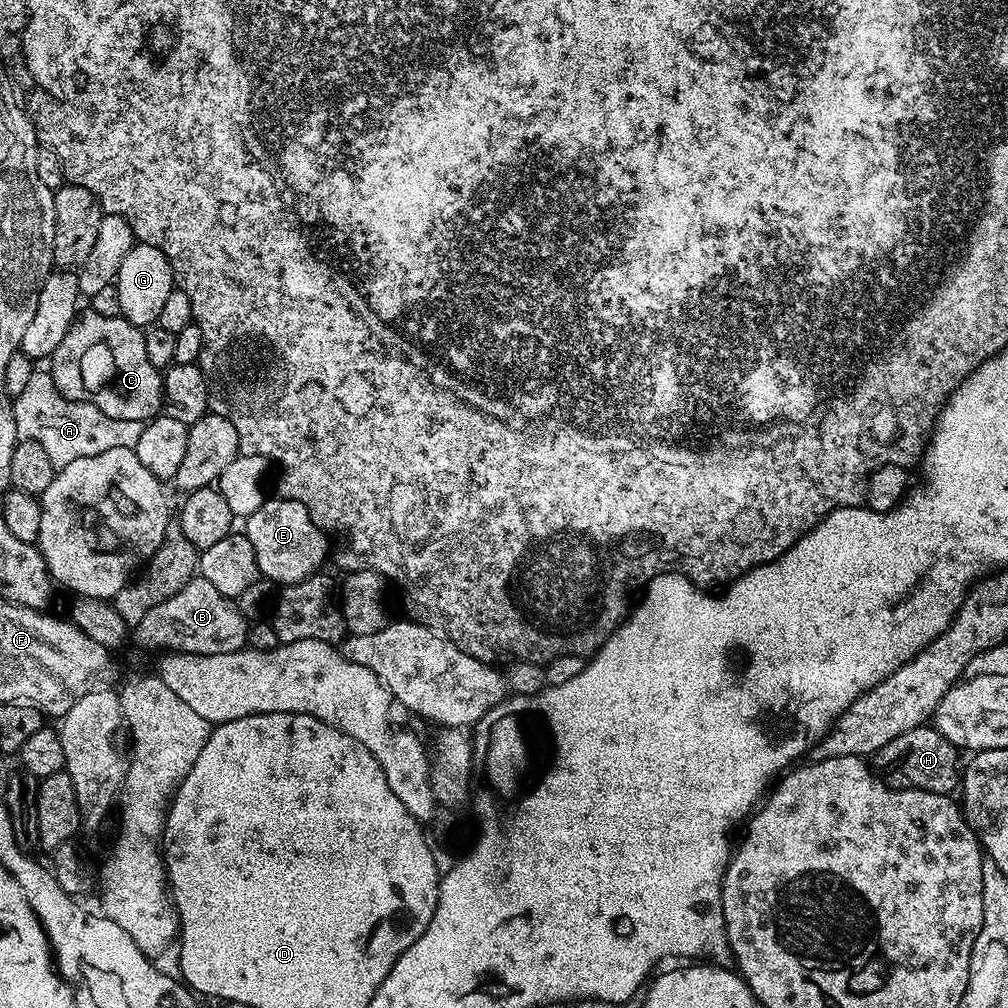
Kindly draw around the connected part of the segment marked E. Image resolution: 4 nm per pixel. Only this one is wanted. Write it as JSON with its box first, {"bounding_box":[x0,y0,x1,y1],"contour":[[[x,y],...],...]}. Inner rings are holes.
{"bounding_box":[246,498,330,586],"contour":[[[283,498],[275,499],[265,499],[264,504],[258,506],[258,510],[254,510],[254,514],[246,517],[246,524],[248,524],[246,534],[250,538],[250,546],[254,546],[254,558],[258,558],[258,570],[261,577],[272,581],[277,586],[287,586],[302,582],[308,576],[317,575],[323,569],[320,567],[323,566],[324,559],[328,556],[330,536],[316,525],[308,508],[302,502]]]}

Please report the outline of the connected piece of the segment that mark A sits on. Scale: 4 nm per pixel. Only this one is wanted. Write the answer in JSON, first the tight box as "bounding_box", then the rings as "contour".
{"bounding_box":[12,370,145,469],"contour":[[[33,370],[30,383],[12,401],[14,426],[20,440],[36,440],[50,454],[50,462],[62,469],[78,458],[90,458],[105,450],[135,449],[145,426],[142,420],[123,420],[102,414],[93,404],[68,400],[56,388],[47,371]]]}

